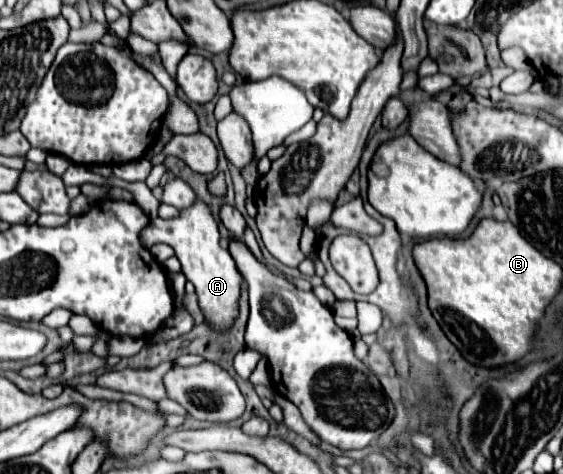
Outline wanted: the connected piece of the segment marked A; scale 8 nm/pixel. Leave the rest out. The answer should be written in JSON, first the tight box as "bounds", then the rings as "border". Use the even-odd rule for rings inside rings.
{"bounds":[141,200,243,332],"border":[[[197,200],[187,210],[181,210],[181,216],[173,220],[163,220],[163,218],[151,220],[149,226],[141,232],[141,242],[145,242],[147,248],[151,248],[157,242],[165,242],[175,250],[175,256],[179,258],[183,268],[181,272],[195,286],[199,308],[205,316],[205,324],[211,330],[225,332],[229,330],[229,326],[233,326],[233,318],[237,318],[237,298],[241,296],[243,278],[229,250],[219,246],[217,222],[201,200]]]}

